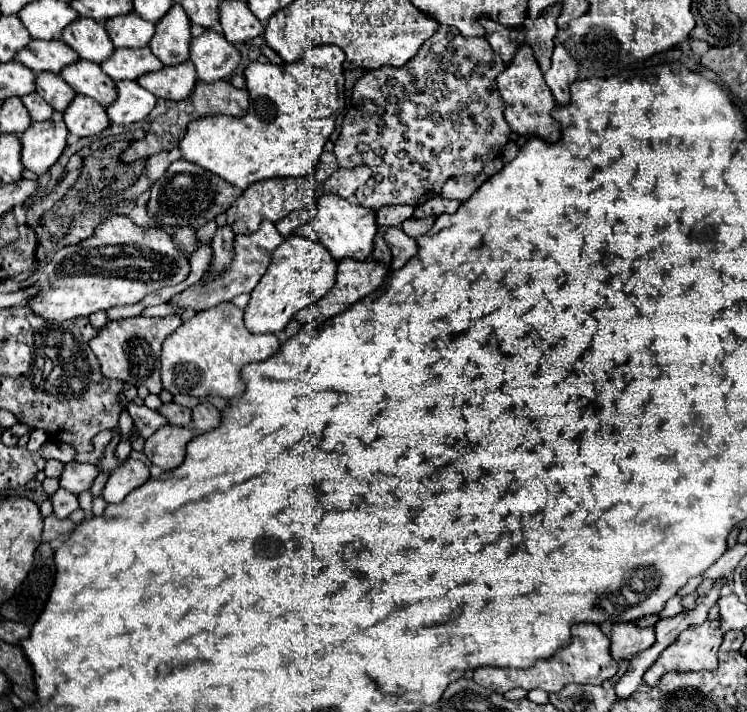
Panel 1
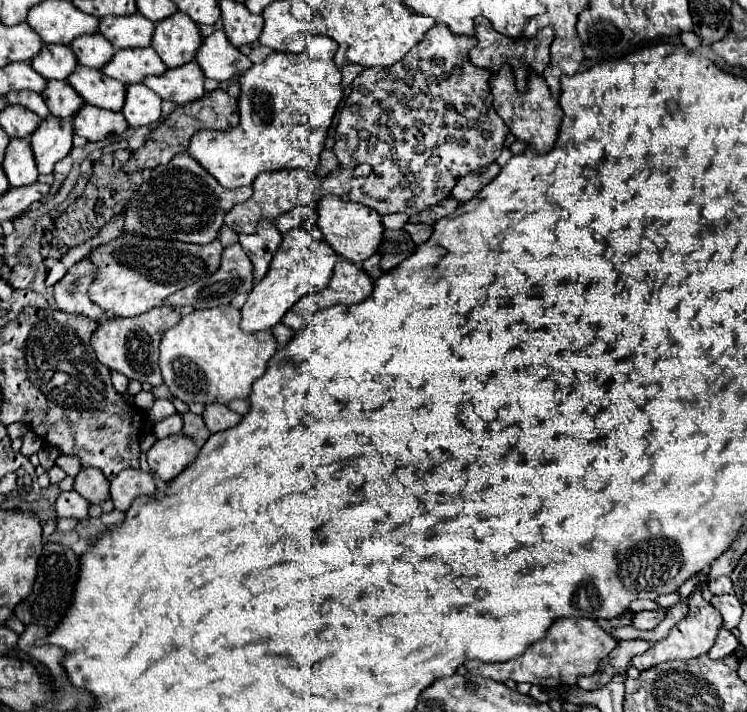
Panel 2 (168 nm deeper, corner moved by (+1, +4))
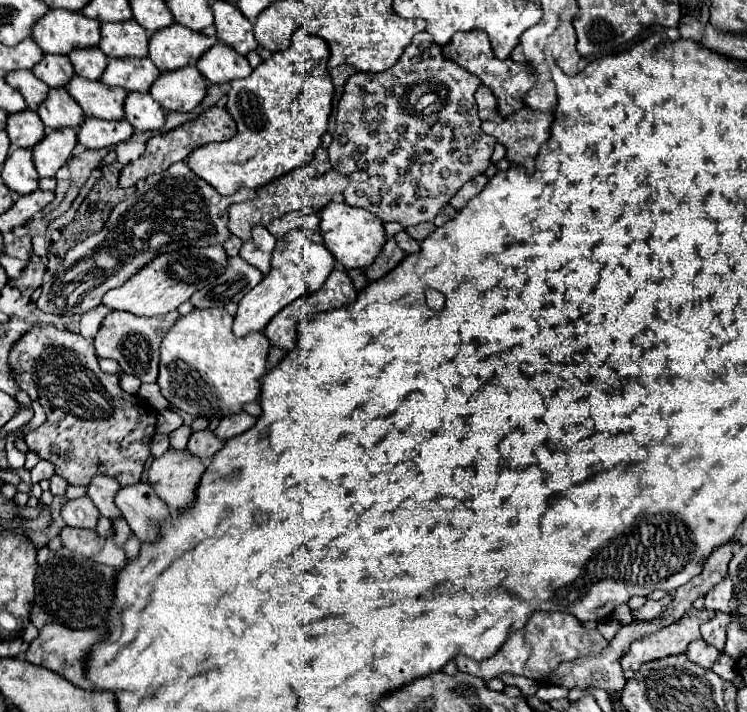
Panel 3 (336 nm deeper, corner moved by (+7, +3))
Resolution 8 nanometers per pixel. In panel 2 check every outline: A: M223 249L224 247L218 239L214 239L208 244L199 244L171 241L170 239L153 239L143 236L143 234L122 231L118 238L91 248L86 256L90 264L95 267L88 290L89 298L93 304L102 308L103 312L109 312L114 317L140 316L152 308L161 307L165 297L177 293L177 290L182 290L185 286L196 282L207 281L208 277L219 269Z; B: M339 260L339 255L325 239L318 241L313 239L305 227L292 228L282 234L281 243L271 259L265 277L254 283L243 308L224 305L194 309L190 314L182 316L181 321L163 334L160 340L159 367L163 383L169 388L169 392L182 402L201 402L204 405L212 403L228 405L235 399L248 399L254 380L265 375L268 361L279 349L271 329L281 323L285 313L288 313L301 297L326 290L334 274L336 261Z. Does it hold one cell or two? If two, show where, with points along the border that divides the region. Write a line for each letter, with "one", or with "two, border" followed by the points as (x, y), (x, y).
A: one
B: two, border (240, 309), (239, 326), (245, 332), (270, 331)

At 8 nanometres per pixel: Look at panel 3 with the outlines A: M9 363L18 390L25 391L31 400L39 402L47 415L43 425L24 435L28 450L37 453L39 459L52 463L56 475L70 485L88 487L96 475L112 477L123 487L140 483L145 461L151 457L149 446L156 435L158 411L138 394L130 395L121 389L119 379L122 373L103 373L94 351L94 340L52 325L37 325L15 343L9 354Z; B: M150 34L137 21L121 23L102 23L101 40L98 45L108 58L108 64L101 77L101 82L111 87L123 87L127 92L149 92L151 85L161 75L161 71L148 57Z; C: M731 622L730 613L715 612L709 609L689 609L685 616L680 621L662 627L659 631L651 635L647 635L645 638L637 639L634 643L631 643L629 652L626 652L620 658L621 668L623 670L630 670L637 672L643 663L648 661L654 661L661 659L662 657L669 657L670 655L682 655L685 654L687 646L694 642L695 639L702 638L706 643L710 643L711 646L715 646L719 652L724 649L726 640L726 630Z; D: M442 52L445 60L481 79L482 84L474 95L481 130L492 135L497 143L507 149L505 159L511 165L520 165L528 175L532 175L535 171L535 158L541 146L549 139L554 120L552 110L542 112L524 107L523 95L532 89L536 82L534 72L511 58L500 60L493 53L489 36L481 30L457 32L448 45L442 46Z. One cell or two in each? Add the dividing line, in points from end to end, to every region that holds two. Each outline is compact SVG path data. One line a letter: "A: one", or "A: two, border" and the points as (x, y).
A: one
B: two, border (147, 56), (142, 58), (129, 56), (108, 58)
C: two, border (716, 612), (699, 628), (701, 637)
D: two, border (482, 84), (490, 90), (495, 98), (496, 110), (504, 117), (523, 107)

